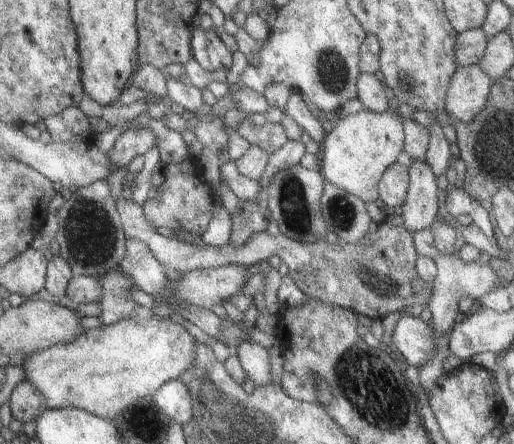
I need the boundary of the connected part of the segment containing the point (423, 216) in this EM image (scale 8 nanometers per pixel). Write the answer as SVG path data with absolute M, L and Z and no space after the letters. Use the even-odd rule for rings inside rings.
M414 159L409 166L409 189L402 208L403 225L413 233L428 228L437 219L438 210L440 210L440 200L436 195L438 188L436 186L436 175L430 168L430 165L424 160Z

